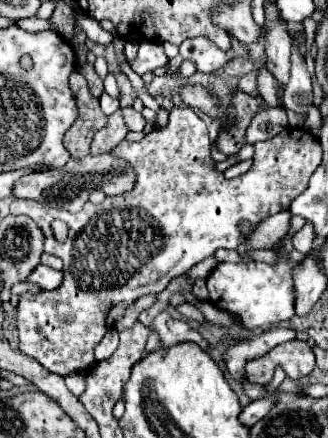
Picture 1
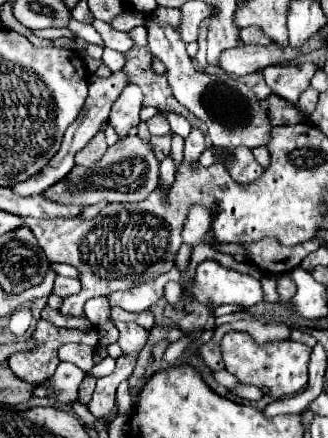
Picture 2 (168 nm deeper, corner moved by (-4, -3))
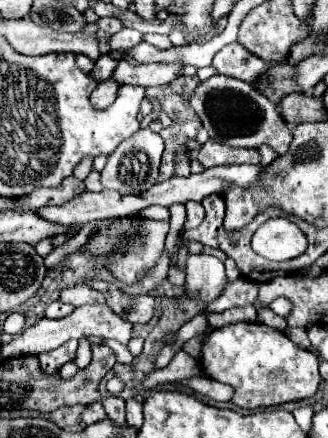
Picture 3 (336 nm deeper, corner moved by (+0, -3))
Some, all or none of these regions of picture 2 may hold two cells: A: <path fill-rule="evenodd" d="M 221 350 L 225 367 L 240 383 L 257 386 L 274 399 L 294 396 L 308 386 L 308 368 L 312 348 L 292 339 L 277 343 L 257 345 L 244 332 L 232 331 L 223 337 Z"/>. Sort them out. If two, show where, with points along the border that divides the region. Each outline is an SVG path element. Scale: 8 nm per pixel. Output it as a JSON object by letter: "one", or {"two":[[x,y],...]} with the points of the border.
{"A":"one"}

